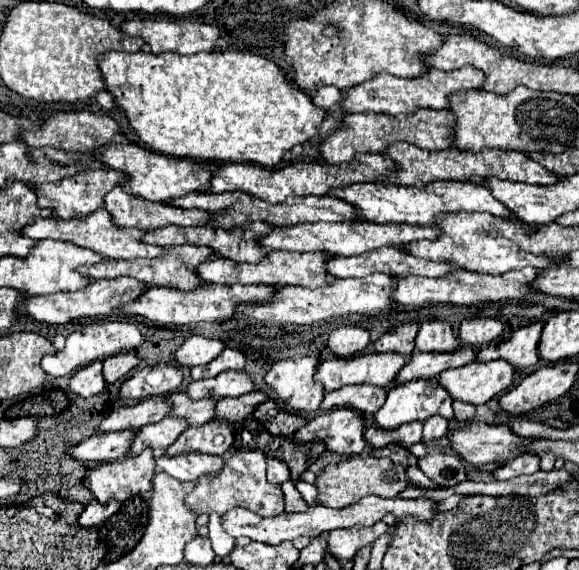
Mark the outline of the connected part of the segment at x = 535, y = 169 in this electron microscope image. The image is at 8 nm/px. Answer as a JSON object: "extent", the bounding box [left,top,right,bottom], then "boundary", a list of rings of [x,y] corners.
{"extent":[383,143,557,185],"boundary":[[[393,143],[393,147],[385,149],[385,155],[389,155],[401,171],[397,175],[389,175],[389,179],[383,179],[385,183],[397,183],[397,185],[425,185],[437,179],[443,181],[467,181],[471,175],[479,177],[497,177],[497,179],[509,179],[509,181],[521,181],[529,185],[553,185],[557,183],[557,175],[551,171],[545,171],[539,163],[535,163],[531,157],[527,157],[521,151],[461,151],[461,149],[441,149],[441,151],[427,151],[419,149],[417,145],[409,143]]]}

